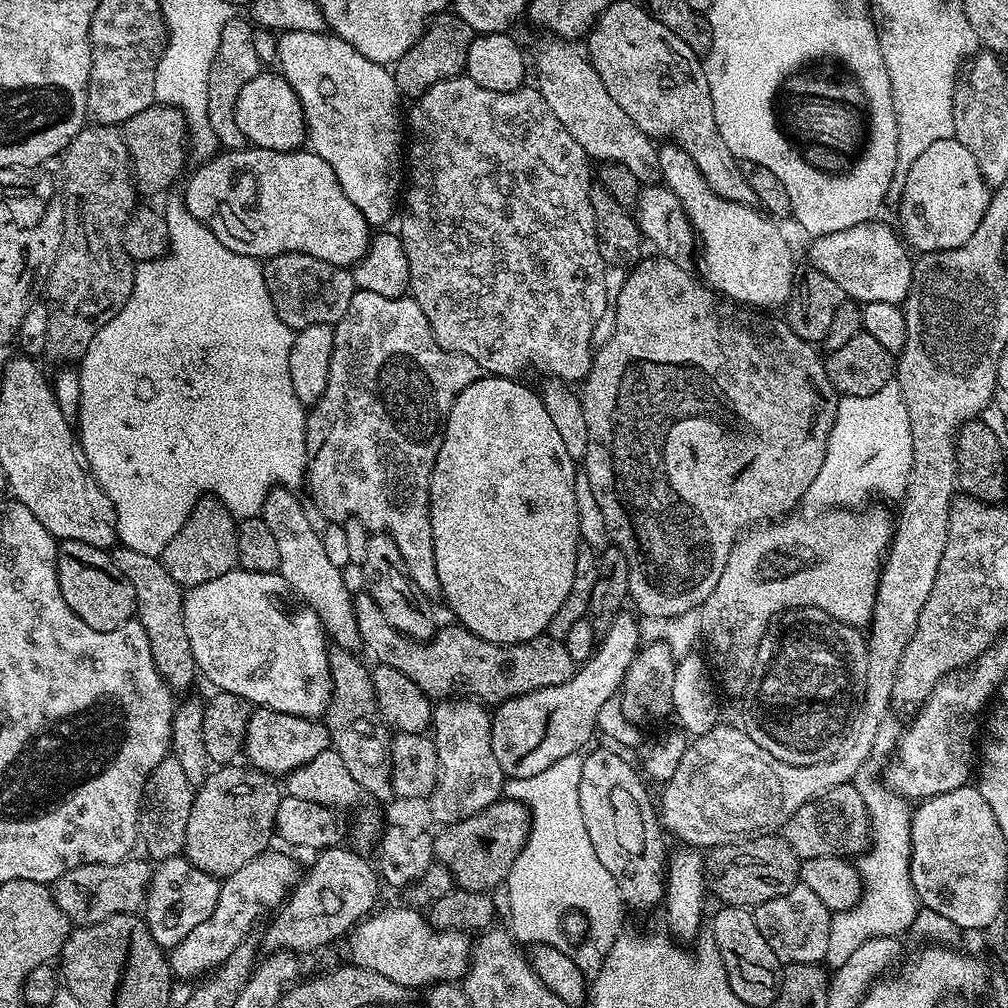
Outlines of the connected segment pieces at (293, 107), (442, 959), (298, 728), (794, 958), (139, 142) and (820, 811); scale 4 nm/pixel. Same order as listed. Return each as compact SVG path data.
M261 71L259 76L250 78L250 82L242 86L236 99L236 125L253 148L294 152L306 140L304 111L298 102L298 94L294 94L283 76L272 72Z
M399 907L389 912L377 911L347 933L351 963L359 968L374 970L374 974L383 974L385 978L390 978L390 982L398 982L409 990L423 989L437 981L459 981L468 971L470 963L469 937L462 932L438 930L417 909Z
M267 706L257 707L253 711L244 739L247 763L273 778L293 772L298 766L310 762L310 758L318 758L318 754L329 751L329 748L327 723L307 716L291 716L285 712L276 712Z
M797 883L786 894L778 894L778 898L770 898L770 902L762 902L754 910L758 930L762 930L762 938L766 938L770 950L780 959L781 965L820 964L824 960L830 941L830 928L833 913L810 890L810 886Z
M154 103L134 114L122 125L128 157L132 160L132 175L137 189L148 196L156 196L171 186L176 174L184 166L184 148L189 147L190 133L184 114L171 104Z
M849 782L834 786L834 790L806 802L782 825L782 835L801 860L827 856L856 858L869 847L872 835L871 818L862 795Z

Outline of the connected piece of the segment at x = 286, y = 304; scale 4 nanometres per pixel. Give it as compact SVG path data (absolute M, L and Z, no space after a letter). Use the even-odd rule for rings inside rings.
M287 252L269 256L263 261L266 290L270 290L270 302L278 310L278 318L286 326L299 330L306 326L334 326L350 310L350 298L358 291L351 271L343 264L322 262L301 252Z

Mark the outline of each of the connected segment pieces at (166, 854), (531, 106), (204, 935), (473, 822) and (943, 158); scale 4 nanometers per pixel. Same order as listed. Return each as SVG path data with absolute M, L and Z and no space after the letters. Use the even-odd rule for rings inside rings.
M171 754L164 756L158 766L148 776L144 787L144 799L138 821L138 836L144 840L147 855L159 862L181 855L186 842L186 826L190 822L190 810L196 797L196 788L186 778L186 770L182 770L182 762Z
M467 74L455 76L449 80L438 82L434 86L430 86L421 96L415 97L412 108L412 145L406 148L406 168L412 171L412 185L408 188L408 197L403 197L402 211L400 216L400 228L398 227L398 235L402 246L406 246L406 254L410 258L410 282L408 287L413 300L418 302L418 306L422 306L422 314L426 314L426 322L430 322L430 330L434 334L434 338L438 342L438 346L442 346L448 352L457 352L458 354L466 354L466 358L474 358L474 362L478 362L478 366L485 373L494 376L507 376L509 378L523 377L523 372L528 372L533 368L536 372L541 372L544 378L559 378L564 382L583 381L589 370L592 368L592 358L594 355L594 344L592 348L592 335L596 332L596 327L600 324L600 319L604 316L604 311L610 308L610 303L606 296L606 278L604 277L606 265L602 254L598 250L598 238L596 237L596 227L594 226L594 210L590 206L590 190L594 183L594 168L591 168L590 157L588 153L582 150L582 146L578 146L578 142L570 134L570 130L566 130L566 126L562 126L562 122L558 122L558 118L554 118L554 110L550 110L550 106L546 102L546 98L542 98L542 94L535 87L521 86L514 92L499 92L498 90L486 90L486 86L478 86L478 82L474 82Z
M275 850L264 852L258 858L246 862L242 870L230 874L220 885L214 912L204 922L195 926L179 945L171 949L170 967L173 977L200 975L203 977L209 970L219 968L253 931L252 923L255 922L256 916L262 915L263 912L271 913L277 906L283 904L296 887L301 875L302 868L299 868L286 853Z
M501 798L489 808L484 808L483 811L474 814L470 818L460 820L456 824L443 825L439 829L440 833L431 837L431 855L452 875L457 889L465 892L491 893L492 888L498 887L499 884L501 887L507 881L518 854L528 840L529 827L530 813L528 808L518 800Z
M955 138L926 146L926 150L918 154L914 166L910 166L903 182L904 193L898 203L899 227L903 239L913 249L916 247L917 253L957 248L978 230L978 222L982 222L982 214L986 214L990 185L978 170L974 154Z

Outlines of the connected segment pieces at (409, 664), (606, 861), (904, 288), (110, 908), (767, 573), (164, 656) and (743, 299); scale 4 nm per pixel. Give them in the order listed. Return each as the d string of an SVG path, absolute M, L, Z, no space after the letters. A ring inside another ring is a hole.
M368 591L355 593L352 610L356 614L356 634L361 645L372 651L376 664L394 666L427 694L433 702L443 701L453 693L467 694L488 706L499 706L516 696L525 696L534 690L564 684L571 678L574 665L566 654L564 641L549 636L535 636L521 644L495 644L483 640L463 626L441 627L427 642L409 640L390 622L374 602Z
M608 748L585 755L583 761L580 809L598 862L610 870L614 882L620 885L623 903L629 909L659 905L666 891L665 833L653 797L651 800L644 789L641 773L635 768L636 773L618 753Z
M880 223L859 224L850 230L840 230L838 234L815 237L808 248L807 263L834 278L849 301L888 302L900 306L908 297L914 260L911 255L908 257L909 249L897 229Z
M125 858L118 864L83 864L63 872L51 885L54 902L76 926L97 924L114 914L139 913L145 906L153 869L147 859L132 859Z
M841 506L831 510L820 510L812 514L816 516L788 514L783 518L777 518L771 522L757 523L755 526L749 527L737 539L736 544L732 548L730 558L726 562L726 570L722 570L722 578L718 578L718 586L714 586L712 593L705 598L703 604L698 609L698 615L700 615L700 632L704 635L705 642L708 643L707 659L710 661L713 669L716 667L716 672L720 675L721 682L730 691L740 694L748 687L748 676L752 672L752 667L756 661L756 655L760 649L762 638L768 629L768 624L770 621L775 620L780 613L787 612L790 608L817 608L818 610L826 610L826 614L830 614L834 618L838 618L842 622L853 626L864 626L871 621L872 608L876 605L876 586L880 582L882 561L885 559L886 549L890 544L890 524L888 528L887 522L876 512L860 511L864 510L849 510L847 507Z
M123 546L117 547L111 553L111 558L118 570L122 570L126 578L130 578L130 586L134 586L135 619L139 620L140 625L146 630L146 638L150 638L150 654L160 676L173 690L186 687L191 682L192 675L197 675L198 669L184 625L185 589L178 582L174 582L174 578L170 578L163 559Z
M668 142L663 145L658 152L658 172L662 177L664 175L663 183L669 190L674 193L678 199L680 199L680 206L684 209L684 213L688 215L688 221L692 223L693 233L698 237L698 244L704 247L704 273L702 273L703 279L707 281L711 287L715 288L717 292L725 295L730 300L736 301L737 304L743 304L750 308L757 310L776 310L776 307L787 305L788 299L792 296L792 289L794 287L794 271L792 272L792 252L788 249L788 240L780 233L780 228L775 219L769 218L763 211L757 210L751 204L739 204L738 202L732 202L726 198L722 198L718 193L713 192L712 188L706 182L706 178L702 178L702 174L698 170L698 166L694 166L694 162L690 158L690 154L683 152L677 144Z

